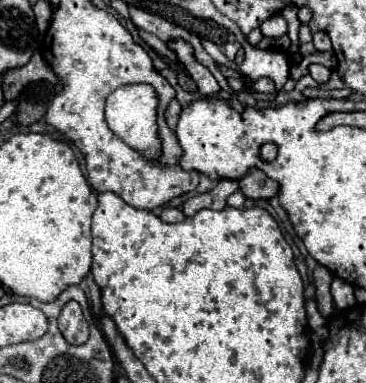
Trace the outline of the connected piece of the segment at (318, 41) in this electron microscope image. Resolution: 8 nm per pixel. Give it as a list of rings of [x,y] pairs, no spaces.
[[[315,32],[313,34],[313,46],[317,52],[325,52],[325,50],[331,50],[331,40],[325,32]]]

